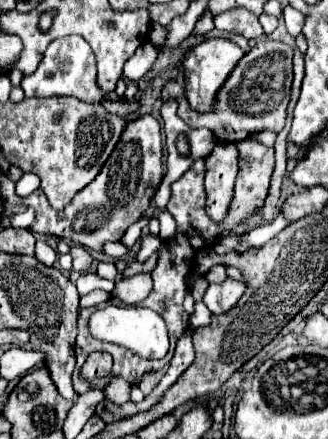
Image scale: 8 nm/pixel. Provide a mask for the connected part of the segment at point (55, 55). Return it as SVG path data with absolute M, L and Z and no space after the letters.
M62 37L60 41L52 41L44 53L42 63L32 75L22 79L22 89L26 95L72 95L80 101L102 103L102 101L126 101L114 91L104 93L96 83L96 59L92 49L82 37Z

